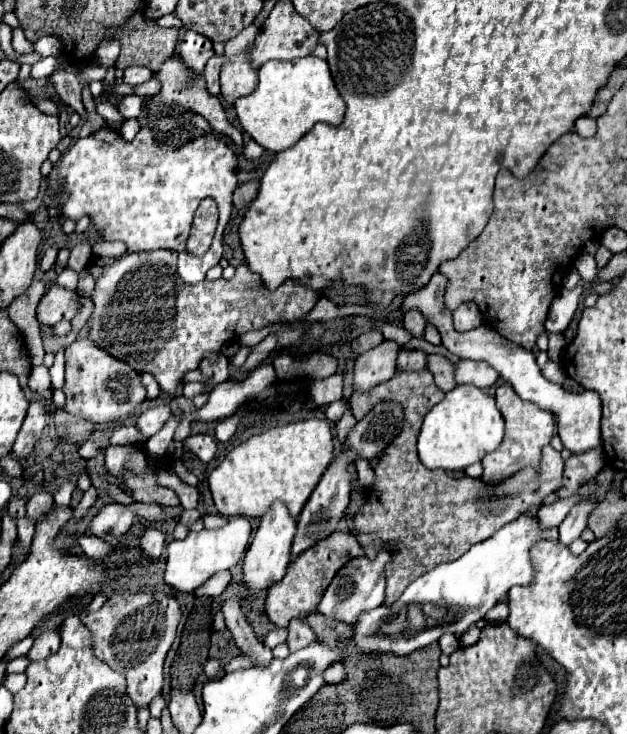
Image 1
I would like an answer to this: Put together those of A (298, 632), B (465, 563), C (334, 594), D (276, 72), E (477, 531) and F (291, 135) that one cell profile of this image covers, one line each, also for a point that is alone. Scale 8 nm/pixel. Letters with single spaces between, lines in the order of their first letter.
A
B
C
D F
E

